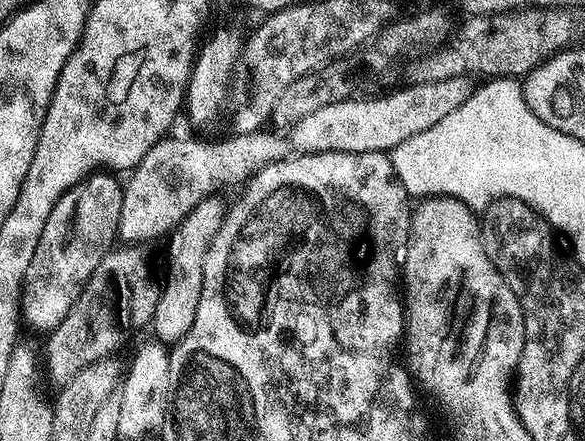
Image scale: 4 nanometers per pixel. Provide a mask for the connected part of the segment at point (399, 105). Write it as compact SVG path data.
M388 94L368 101L351 97L344 102L327 103L321 109L301 118L290 129L291 150L297 154L316 152L390 152L416 136L416 99L392 99Z

